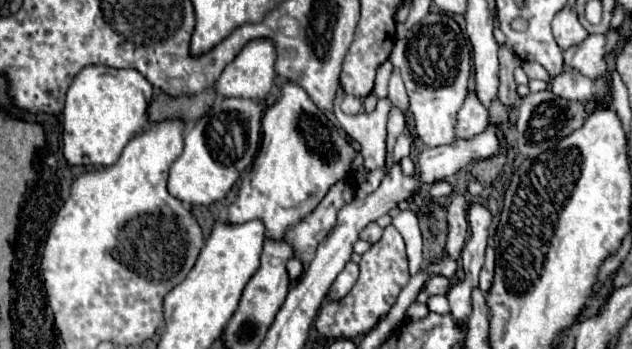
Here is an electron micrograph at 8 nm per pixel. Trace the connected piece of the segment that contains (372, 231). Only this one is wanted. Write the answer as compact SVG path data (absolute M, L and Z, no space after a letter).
M370 223L370 225L362 231L360 239L368 241L368 243L376 243L376 241L382 237L382 231L384 231L384 229L382 229L378 223Z

